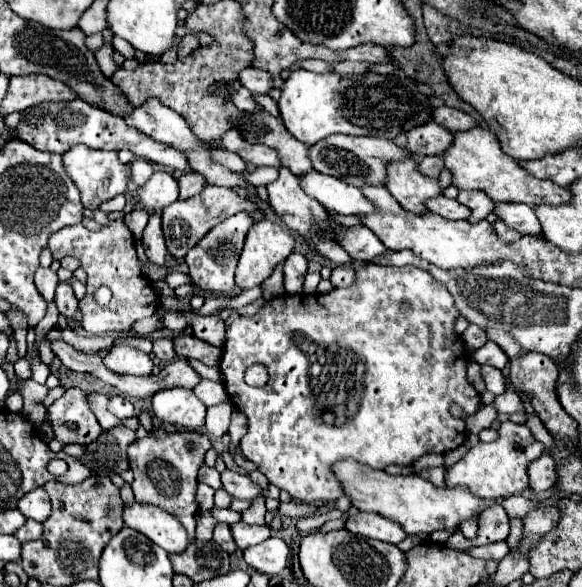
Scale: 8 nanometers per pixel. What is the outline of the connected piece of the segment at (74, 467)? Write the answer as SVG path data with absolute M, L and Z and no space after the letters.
M60 452L60 458L66 460L66 464L68 464L68 472L66 472L64 476L60 476L58 480L68 482L68 484L76 484L76 482L82 482L84 478L88 478L88 476L92 474L92 470L90 470L82 460L72 458L72 456L64 454L64 452Z

